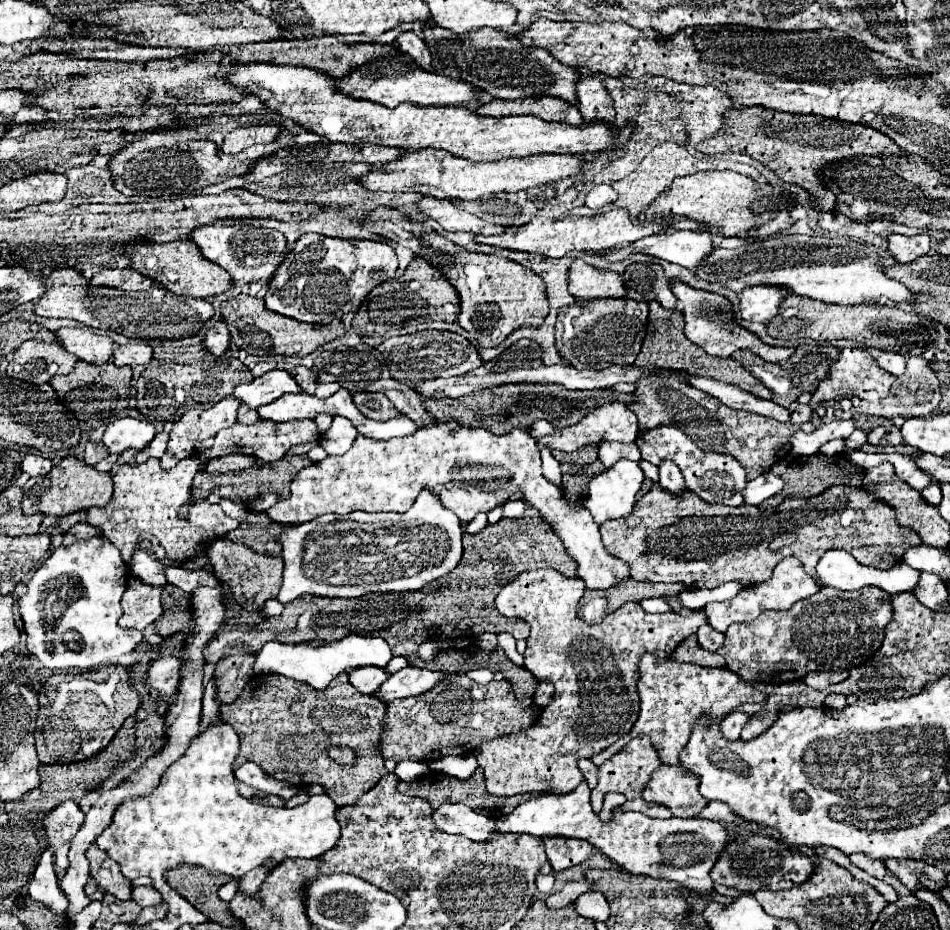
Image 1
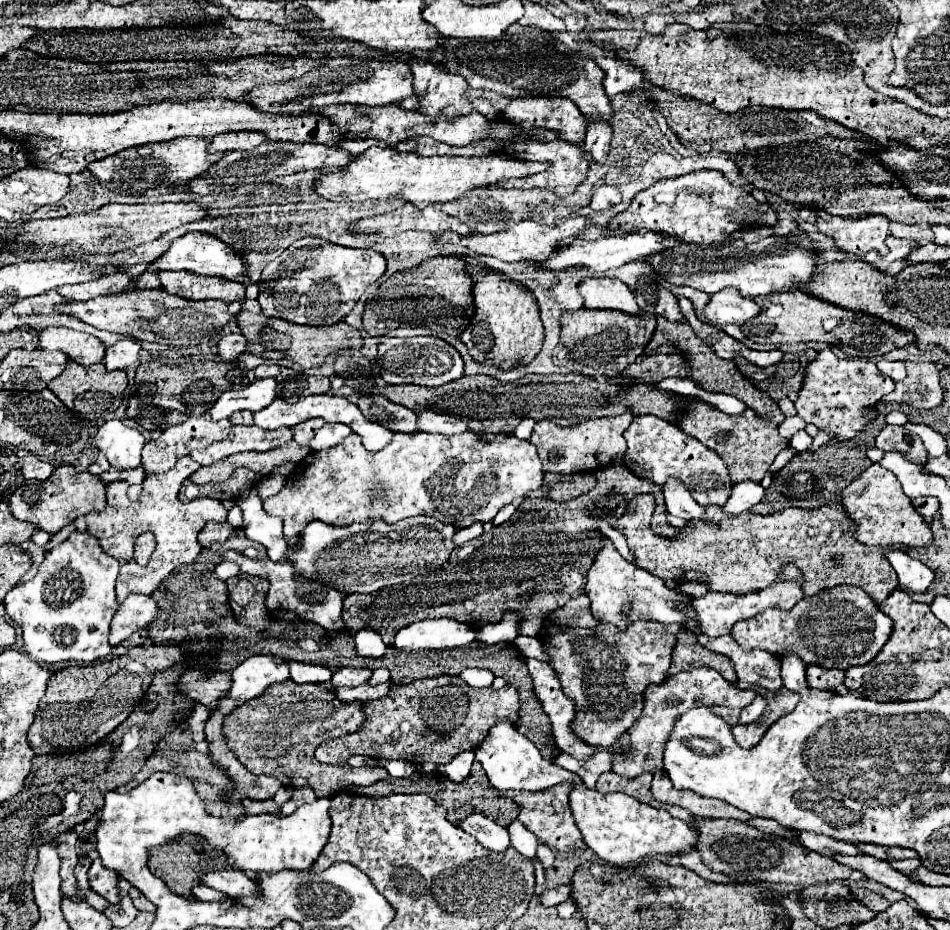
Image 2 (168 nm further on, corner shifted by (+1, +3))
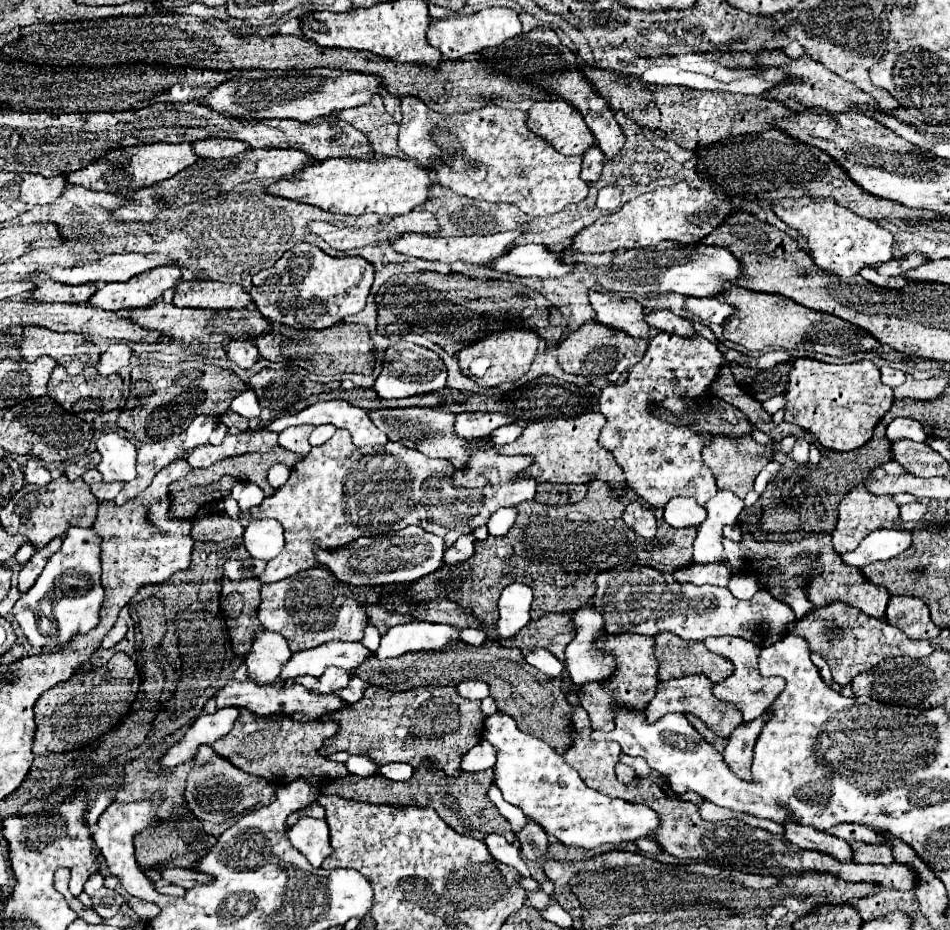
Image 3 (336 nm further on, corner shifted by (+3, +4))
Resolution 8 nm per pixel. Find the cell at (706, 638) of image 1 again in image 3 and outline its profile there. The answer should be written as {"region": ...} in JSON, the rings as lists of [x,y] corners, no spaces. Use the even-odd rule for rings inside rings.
{"region":[[[723,635],[723,637],[707,637],[703,643],[709,651],[713,651],[721,657],[727,657],[735,665],[735,673],[731,673],[731,677],[727,677],[725,681],[717,683],[713,687],[713,693],[715,693],[715,697],[719,697],[727,703],[735,703],[735,707],[743,713],[743,721],[757,719],[761,713],[765,713],[771,707],[771,703],[779,697],[779,693],[785,689],[785,679],[783,677],[763,677],[759,673],[757,659],[759,659],[761,649],[753,641],[747,641],[743,637]]]}

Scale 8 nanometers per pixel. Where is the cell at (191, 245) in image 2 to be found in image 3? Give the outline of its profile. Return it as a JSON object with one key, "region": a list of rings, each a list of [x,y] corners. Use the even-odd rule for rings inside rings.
{"region":[[[163,265],[139,273],[125,283],[97,283],[95,295],[87,301],[105,311],[147,307],[157,301],[165,289],[181,279],[181,269],[177,265]]]}

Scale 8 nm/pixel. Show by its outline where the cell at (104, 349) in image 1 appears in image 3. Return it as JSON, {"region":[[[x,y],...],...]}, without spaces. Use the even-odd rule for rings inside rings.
{"region":[[[25,327],[21,341],[25,361],[35,361],[41,355],[51,355],[59,365],[69,365],[69,373],[77,375],[87,365],[99,363],[99,347],[81,333],[55,333],[43,327]]]}

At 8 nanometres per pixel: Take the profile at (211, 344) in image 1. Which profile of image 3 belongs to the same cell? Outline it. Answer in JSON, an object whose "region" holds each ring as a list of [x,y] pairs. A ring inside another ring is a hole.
{"region":[[[229,341],[227,357],[235,361],[241,369],[249,369],[259,359],[259,351],[251,341]]]}

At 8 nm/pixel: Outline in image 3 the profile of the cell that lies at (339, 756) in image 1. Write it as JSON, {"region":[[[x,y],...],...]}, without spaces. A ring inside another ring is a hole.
{"region":[[[369,685],[369,689],[363,693],[363,697],[361,697],[357,703],[345,705],[343,709],[337,709],[335,713],[329,713],[329,715],[325,715],[325,719],[335,719],[341,729],[339,729],[339,735],[327,739],[327,741],[323,743],[323,747],[319,749],[319,755],[323,755],[323,757],[327,757],[327,755],[331,755],[331,753],[335,753],[335,751],[347,751],[349,755],[369,755],[371,759],[379,761],[381,765],[393,763],[393,761],[405,761],[405,763],[411,763],[413,767],[419,767],[423,761],[427,761],[431,769],[441,769],[445,775],[459,775],[459,771],[461,771],[461,767],[459,767],[459,765],[461,765],[461,757],[463,757],[471,747],[475,747],[475,745],[481,741],[483,725],[485,725],[485,715],[483,715],[483,711],[481,711],[481,701],[471,701],[471,699],[461,697],[461,695],[457,693],[457,687],[415,687],[415,689],[409,689],[409,691],[389,691],[389,689],[385,689],[385,687]]]}

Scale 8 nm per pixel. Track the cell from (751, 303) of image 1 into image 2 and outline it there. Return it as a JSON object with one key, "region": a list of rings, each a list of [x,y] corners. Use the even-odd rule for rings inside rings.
{"region":[[[725,288],[711,294],[711,300],[705,306],[705,318],[713,326],[723,324],[743,324],[759,314],[759,306],[751,298],[743,298],[737,290]]]}

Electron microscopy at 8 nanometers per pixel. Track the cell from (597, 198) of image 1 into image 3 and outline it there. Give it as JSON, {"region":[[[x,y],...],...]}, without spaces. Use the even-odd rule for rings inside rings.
{"region":[[[603,187],[597,195],[597,207],[611,213],[621,207],[621,191],[615,187]]]}

